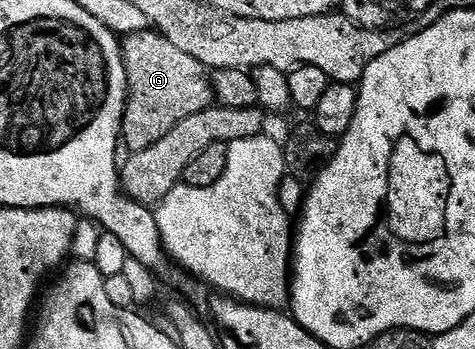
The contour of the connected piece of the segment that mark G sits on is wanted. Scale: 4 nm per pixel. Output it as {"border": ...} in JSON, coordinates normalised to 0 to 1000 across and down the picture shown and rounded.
{"border":[[[314,80],[272,97],[259,112],[261,192],[269,221],[269,295],[261,301],[261,352],[253,361],[257,407],[272,433],[305,430],[316,413],[333,413],[358,367],[375,367],[383,344],[413,330],[417,321],[438,315],[451,298],[446,275],[446,229],[438,192],[408,172],[408,160],[383,149],[368,126],[358,126],[326,83]]]}

